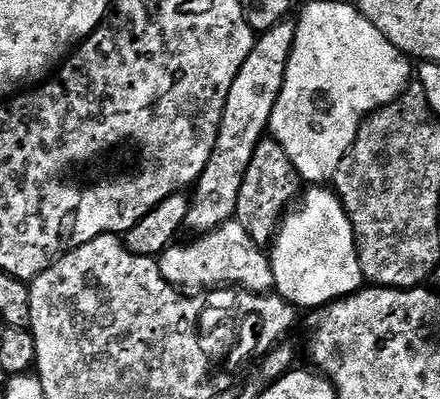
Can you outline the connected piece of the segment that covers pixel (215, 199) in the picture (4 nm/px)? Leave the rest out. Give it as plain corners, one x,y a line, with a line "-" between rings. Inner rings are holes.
283,20
261,31
255,37
252,52
248,52
248,60
244,60
244,68
240,68
240,72
236,72
236,80
232,80
212,160
208,160
208,168
204,168
192,190
192,205
186,217
186,226
194,229
195,235
215,230
237,215
240,184
244,184
244,172
248,172
248,164
252,164
256,144
267,137
280,88
284,88
284,76
292,56
297,27
297,21

